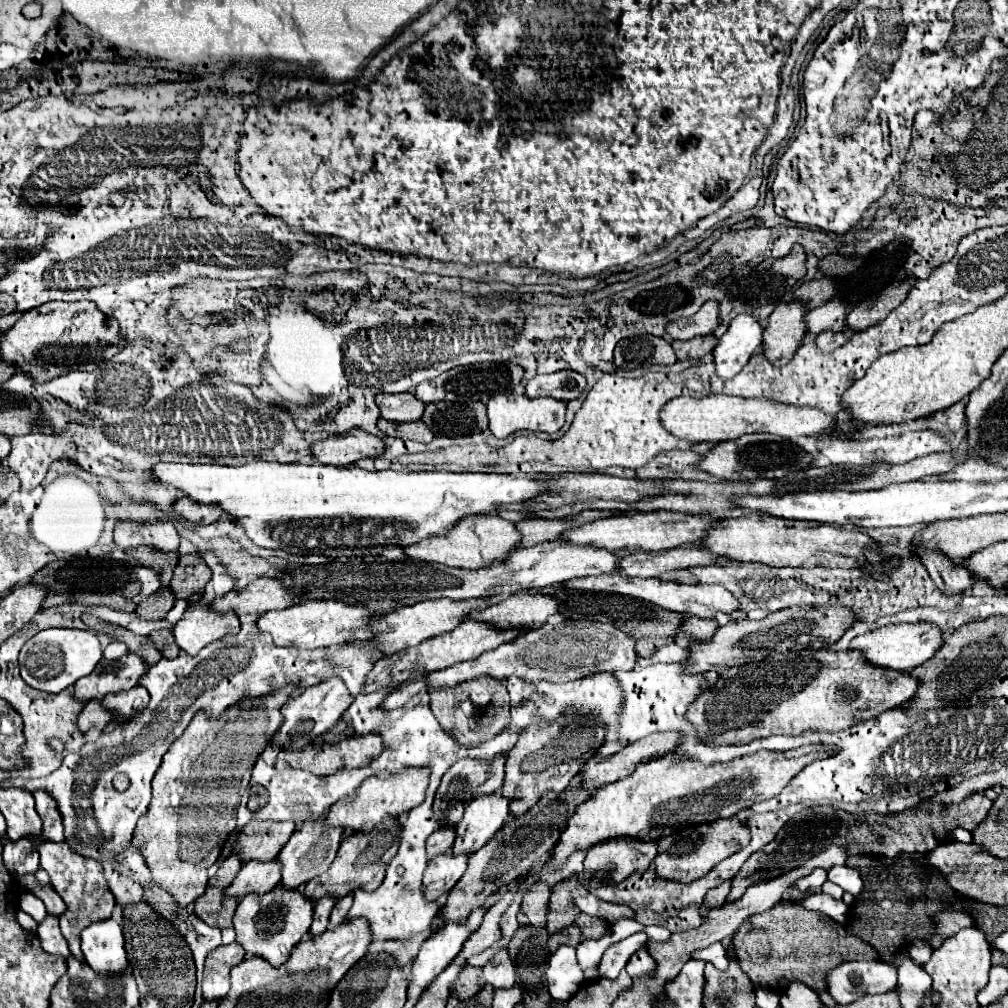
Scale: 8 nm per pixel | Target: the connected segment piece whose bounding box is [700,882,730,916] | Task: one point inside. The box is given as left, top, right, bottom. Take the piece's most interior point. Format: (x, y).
(717, 896)

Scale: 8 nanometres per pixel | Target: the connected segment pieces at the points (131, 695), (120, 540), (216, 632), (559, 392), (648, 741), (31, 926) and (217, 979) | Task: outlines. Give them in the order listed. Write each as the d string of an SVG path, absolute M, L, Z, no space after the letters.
M134 686L132 690L122 690L122 692L116 692L116 694L106 694L104 696L104 706L114 710L116 716L124 716L124 718L130 718L134 716L136 712L144 710L144 706L148 704L148 692L146 688L142 686Z
M118 518L114 528L114 542L120 548L136 548L140 544L154 546L162 552L178 552L180 536L168 518L156 518L152 522L136 522L132 518Z
M200 596L196 602L188 602L184 616L174 624L174 638L184 652L194 656L206 644L224 638L230 628L240 628L238 616L232 612L216 614L210 602Z
M562 370L554 374L540 374L532 380L528 380L526 394L530 398L536 396L554 396L562 402L570 402L578 398L586 388L586 378L572 370Z
M656 732L634 744L628 744L622 752L614 756L594 756L580 772L582 782L588 788L600 788L620 778L626 778L628 774L632 774L632 770L636 770L636 766L652 758L660 758L664 756L664 752L672 752L680 744L680 738L680 732Z
M18 910L16 918L18 918L18 924L20 924L24 930L28 930L28 932L36 932L36 928L38 928L38 922L36 922L36 920L34 920L30 914L26 914L26 912Z
M240 944L218 946L208 952L204 962L202 992L206 1000L222 1000L230 990L230 970L244 960L246 952Z

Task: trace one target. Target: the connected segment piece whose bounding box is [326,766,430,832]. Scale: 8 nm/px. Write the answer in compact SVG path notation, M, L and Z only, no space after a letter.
M406 766L404 770L398 772L380 772L374 774L372 778L366 778L362 786L356 790L352 798L342 798L342 802L336 802L330 812L326 814L328 826L344 826L356 830L372 830L378 822L384 818L398 818L400 814L406 814L408 810L416 808L420 802L424 802L424 794L428 790L428 778L430 770L426 766L420 768L410 768Z

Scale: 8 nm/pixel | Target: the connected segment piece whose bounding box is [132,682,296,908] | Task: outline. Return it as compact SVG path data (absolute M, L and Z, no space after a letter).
M288 682L284 688L274 692L274 706L270 712L262 706L246 706L244 702L240 702L226 708L216 718L208 714L196 714L186 732L164 754L164 760L152 780L152 802L146 814L136 824L132 844L140 848L142 856L146 858L152 878L162 888L172 892L180 908L190 906L196 898L204 894L208 882L208 868L220 858L228 834L236 828L236 810L248 788L252 766L268 746L272 732L280 726L280 722L284 722L280 706L292 696L294 690L296 682Z

